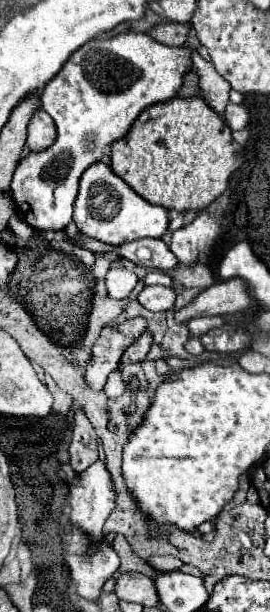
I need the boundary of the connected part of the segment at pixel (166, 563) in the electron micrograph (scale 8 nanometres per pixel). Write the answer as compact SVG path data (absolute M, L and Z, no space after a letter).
M150 556L150 558L146 558L146 564L154 570L160 570L160 572L178 570L182 566L182 562L178 558L172 558L172 556Z

